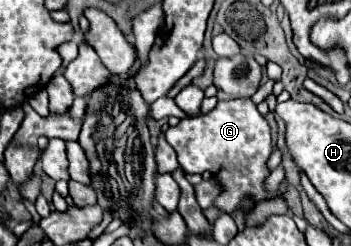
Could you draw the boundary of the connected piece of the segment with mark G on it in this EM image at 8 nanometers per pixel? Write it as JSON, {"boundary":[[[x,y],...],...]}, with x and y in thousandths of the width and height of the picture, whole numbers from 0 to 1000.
{"boundary":[[[715,398],[618,415],[590,463],[516,480],[504,512],[481,512],[470,561],[499,602],[527,699],[578,707],[595,691],[630,740],[635,772],[613,813],[613,837],[635,862],[664,862],[698,797],[715,797],[726,821],[778,797],[749,764],[749,740],[766,715],[755,659],[772,626],[772,528]]]}

